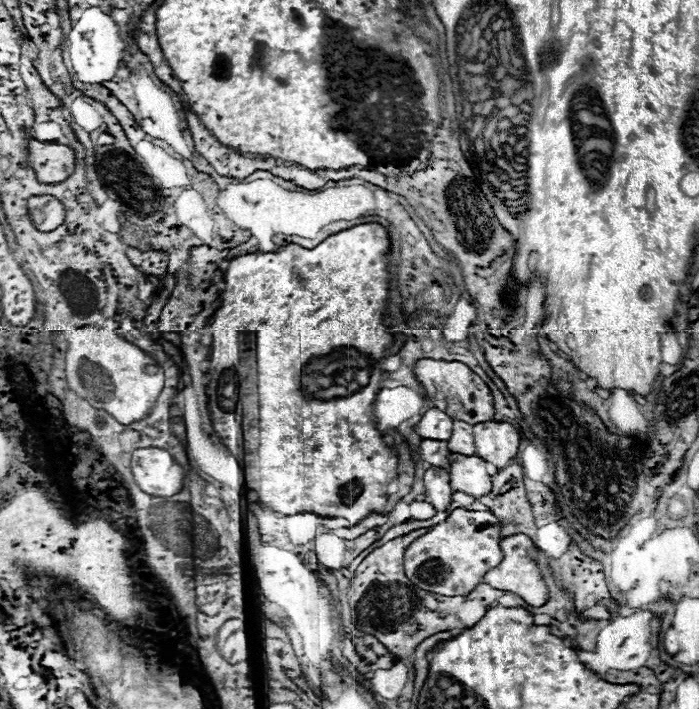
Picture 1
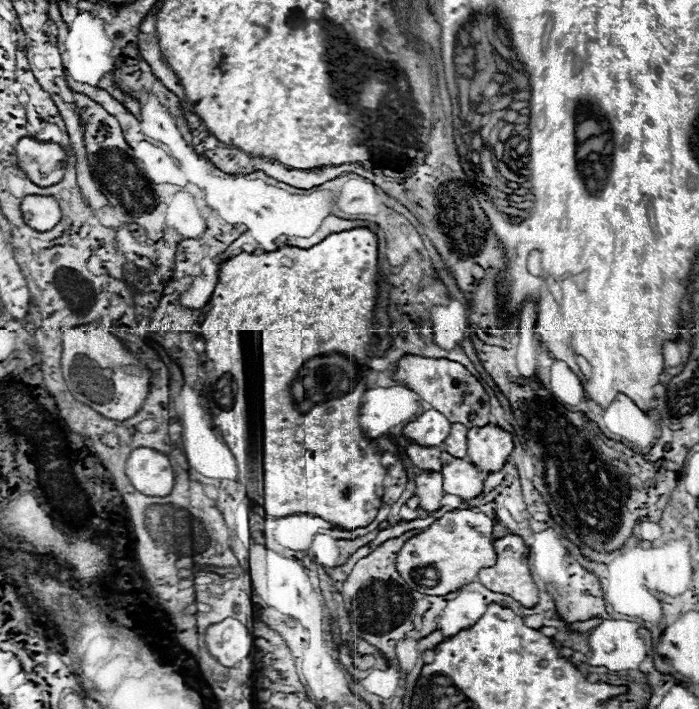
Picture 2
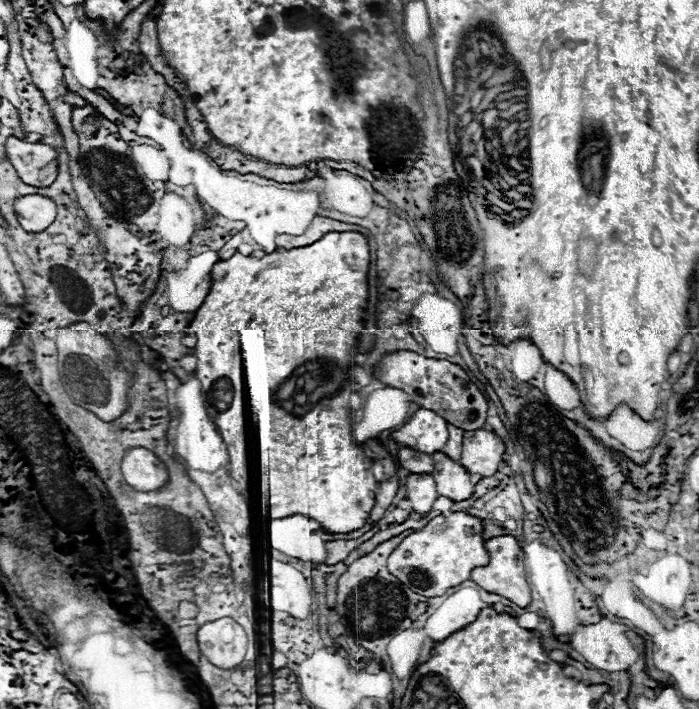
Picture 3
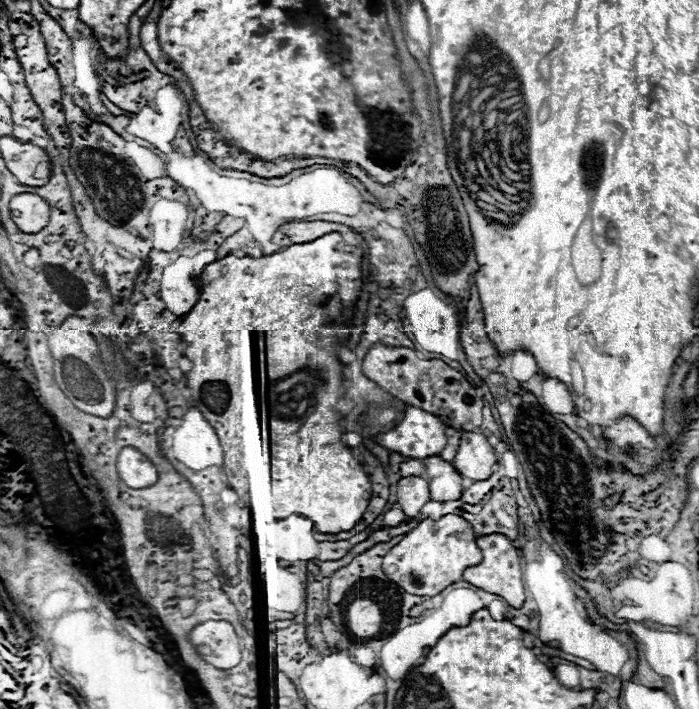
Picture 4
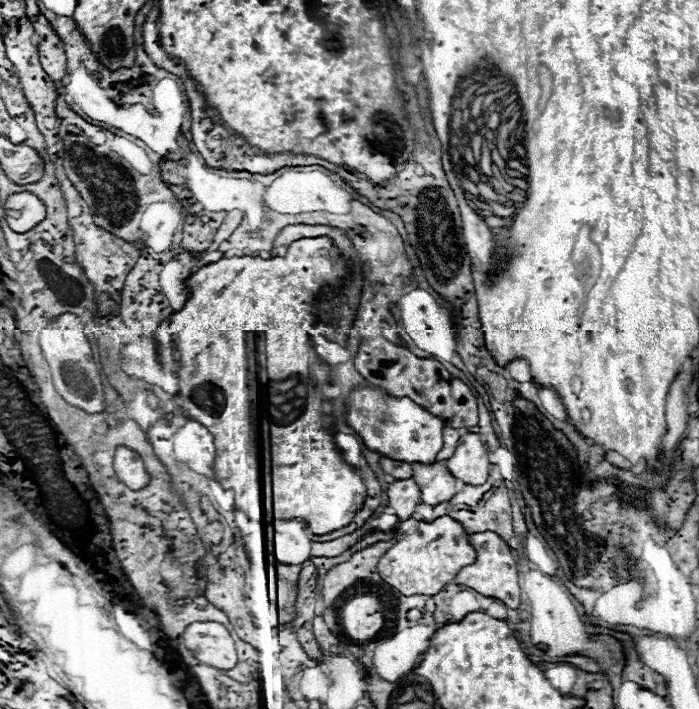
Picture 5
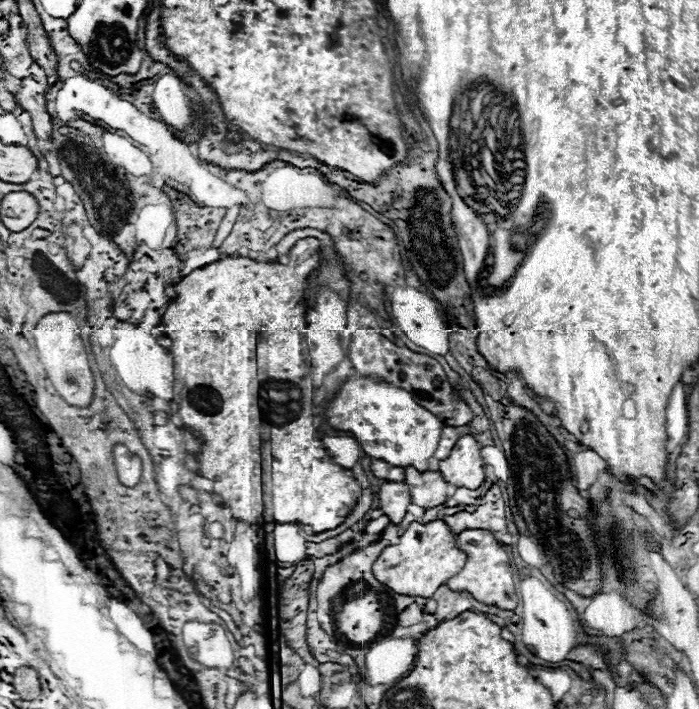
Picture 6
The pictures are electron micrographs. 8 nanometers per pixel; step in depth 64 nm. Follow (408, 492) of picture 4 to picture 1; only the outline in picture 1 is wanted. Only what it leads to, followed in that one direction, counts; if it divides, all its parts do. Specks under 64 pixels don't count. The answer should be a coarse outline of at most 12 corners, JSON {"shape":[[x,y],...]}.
{"shape":[[442,468],[424,472],[424,500],[434,510],[450,504],[450,476]]}

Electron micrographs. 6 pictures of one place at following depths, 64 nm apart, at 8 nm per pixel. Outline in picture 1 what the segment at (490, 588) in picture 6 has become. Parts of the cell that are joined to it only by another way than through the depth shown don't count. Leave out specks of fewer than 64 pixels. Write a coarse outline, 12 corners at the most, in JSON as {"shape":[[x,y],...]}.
{"shape":[[524,534],[500,540],[504,554],[482,580],[542,606],[548,588]]}

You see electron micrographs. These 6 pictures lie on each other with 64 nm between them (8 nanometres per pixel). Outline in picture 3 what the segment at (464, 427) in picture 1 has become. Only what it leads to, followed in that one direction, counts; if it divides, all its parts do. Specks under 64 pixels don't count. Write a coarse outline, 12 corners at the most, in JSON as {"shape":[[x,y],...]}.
{"shape":[[448,426],[444,454],[458,460],[462,454],[464,430]]}

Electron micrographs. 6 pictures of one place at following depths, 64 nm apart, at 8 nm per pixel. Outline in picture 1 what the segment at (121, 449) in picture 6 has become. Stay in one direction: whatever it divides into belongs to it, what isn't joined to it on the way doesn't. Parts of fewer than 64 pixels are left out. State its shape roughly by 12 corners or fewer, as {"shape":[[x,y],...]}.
{"shape":[[140,448],[130,460],[138,488],[174,496],[184,470],[166,450]]}

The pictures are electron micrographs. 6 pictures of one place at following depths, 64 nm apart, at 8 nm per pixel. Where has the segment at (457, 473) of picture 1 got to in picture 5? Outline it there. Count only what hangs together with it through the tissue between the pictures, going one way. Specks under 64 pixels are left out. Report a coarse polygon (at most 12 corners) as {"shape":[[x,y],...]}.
{"shape":[[440,462],[412,466],[420,502],[436,506],[456,494]]}

